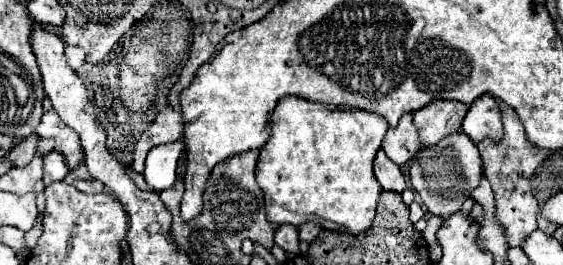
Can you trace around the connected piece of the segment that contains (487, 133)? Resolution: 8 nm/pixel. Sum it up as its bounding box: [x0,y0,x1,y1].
[463,95,501,141]

